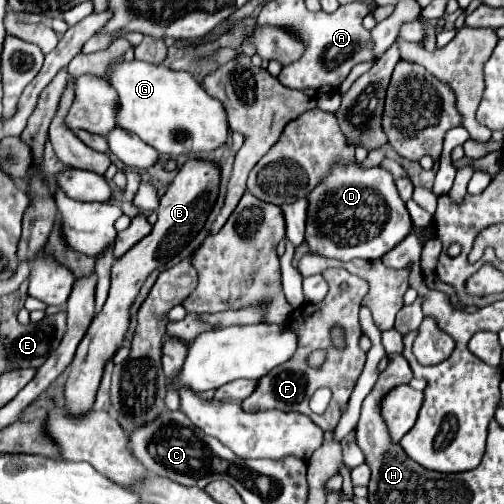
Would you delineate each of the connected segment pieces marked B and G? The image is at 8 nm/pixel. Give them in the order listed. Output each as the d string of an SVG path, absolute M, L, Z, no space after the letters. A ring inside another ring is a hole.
M187 160L183 168L177 172L173 182L169 184L167 192L159 200L157 208L157 222L149 236L139 240L131 250L127 250L121 258L115 260L111 270L111 290L109 298L103 306L103 310L93 318L93 324L89 326L89 332L81 340L77 354L67 370L67 382L65 382L65 412L73 418L81 418L93 410L95 396L103 378L105 364L117 354L117 350L123 346L123 340L127 336L127 330L131 326L131 306L135 304L135 298L149 278L149 274L169 262L175 254L179 254L193 236L203 228L207 214L211 206L215 204L219 194L219 168L211 162L203 160Z
M117 62L111 68L109 82L119 94L119 108L117 108L117 124L127 132L137 134L143 142L153 146L159 154L167 156L181 156L181 154L197 154L197 152L213 152L225 146L229 136L229 120L225 106L215 100L213 96L205 94L205 88L189 74L189 72L175 72L161 66L153 66L149 62Z

